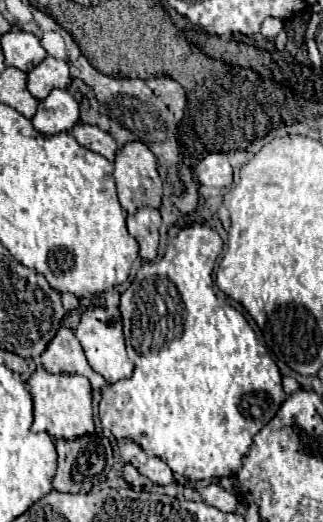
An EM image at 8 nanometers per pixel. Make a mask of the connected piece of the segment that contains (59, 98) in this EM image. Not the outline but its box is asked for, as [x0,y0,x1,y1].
[32,89,80,135]

